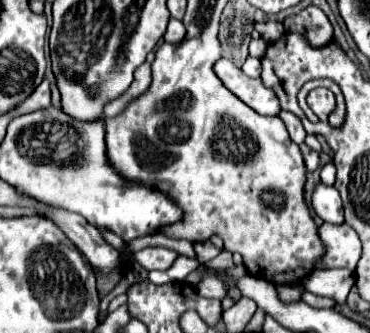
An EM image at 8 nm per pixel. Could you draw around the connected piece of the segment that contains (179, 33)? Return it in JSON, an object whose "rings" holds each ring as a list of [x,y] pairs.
{"rings":[[[171,18],[171,20],[169,20],[169,26],[167,26],[167,32],[165,32],[165,36],[163,36],[165,42],[177,44],[177,42],[183,40],[183,36],[185,36],[185,26],[183,26],[183,22]]]}

